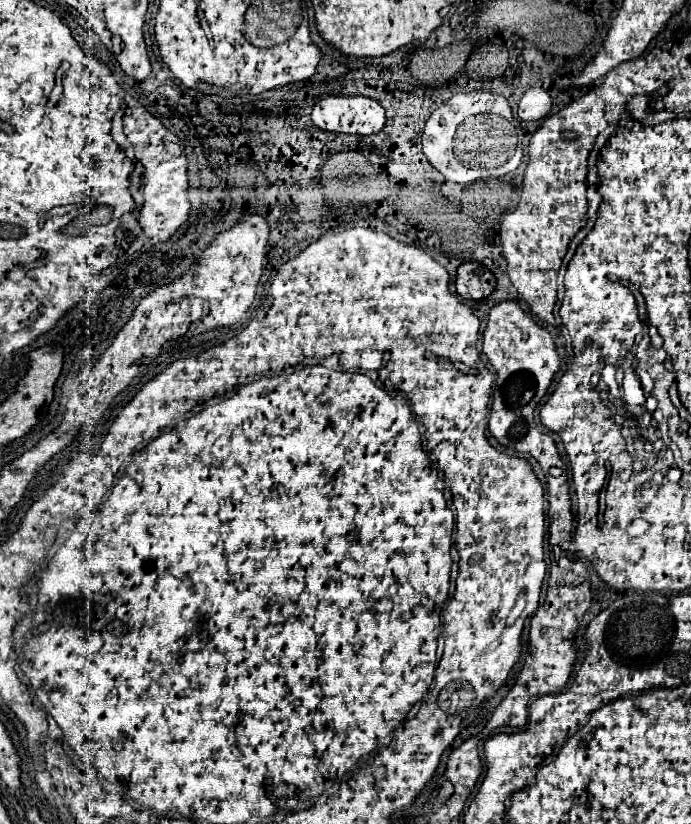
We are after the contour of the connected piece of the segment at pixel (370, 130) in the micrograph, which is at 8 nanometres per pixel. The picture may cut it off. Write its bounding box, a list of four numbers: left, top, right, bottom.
[311,96,385,136]

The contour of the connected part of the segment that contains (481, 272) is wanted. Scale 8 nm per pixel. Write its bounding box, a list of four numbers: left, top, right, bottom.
[455,262,495,300]

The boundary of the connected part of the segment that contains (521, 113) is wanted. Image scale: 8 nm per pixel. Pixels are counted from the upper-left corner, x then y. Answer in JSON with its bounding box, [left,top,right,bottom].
[517,88,551,122]

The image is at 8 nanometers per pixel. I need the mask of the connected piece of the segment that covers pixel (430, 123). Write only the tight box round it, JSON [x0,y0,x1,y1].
[421,90,523,184]

